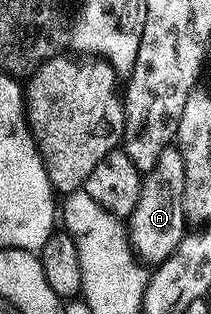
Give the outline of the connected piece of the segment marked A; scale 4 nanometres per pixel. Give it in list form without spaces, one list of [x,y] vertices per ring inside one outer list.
[[[168,145],[159,160],[141,184],[139,203],[129,218],[127,228],[134,252],[144,262],[161,264],[174,253],[187,232],[184,213],[183,188],[185,187],[185,163],[178,146]]]

